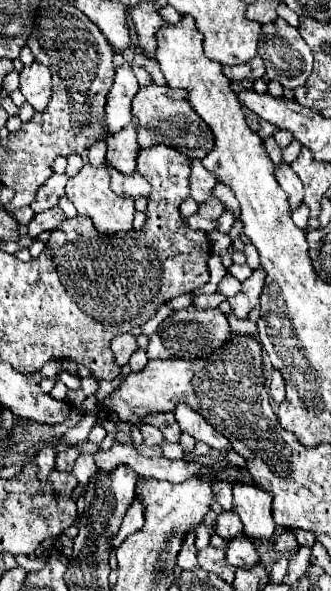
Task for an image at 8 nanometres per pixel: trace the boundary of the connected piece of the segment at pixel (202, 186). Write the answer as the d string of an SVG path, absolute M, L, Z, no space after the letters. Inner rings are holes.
M198 159L192 161L192 175L190 175L190 197L196 203L206 203L212 197L214 187L218 185L218 177L212 175L210 171L206 171L202 167L202 163Z

